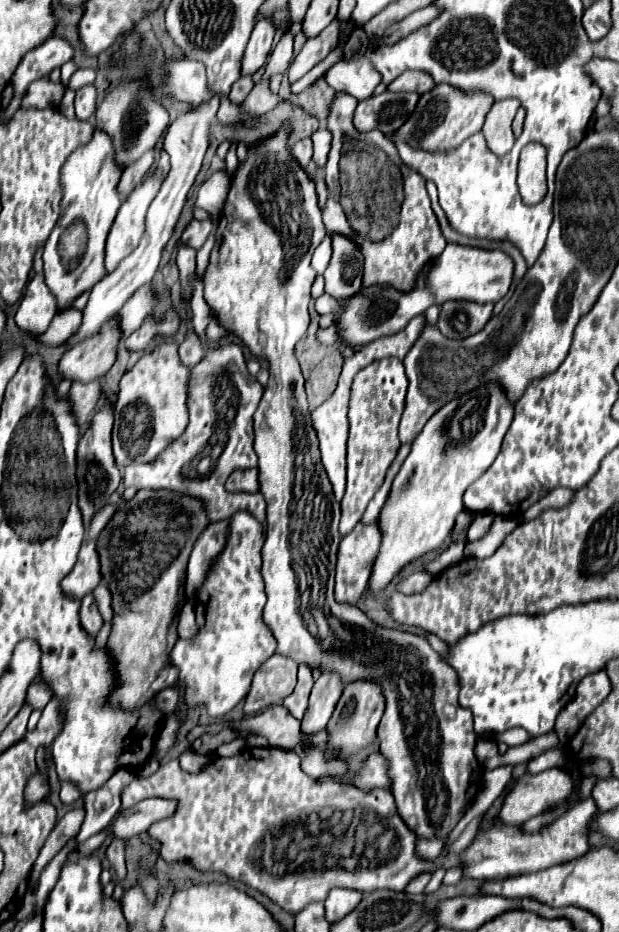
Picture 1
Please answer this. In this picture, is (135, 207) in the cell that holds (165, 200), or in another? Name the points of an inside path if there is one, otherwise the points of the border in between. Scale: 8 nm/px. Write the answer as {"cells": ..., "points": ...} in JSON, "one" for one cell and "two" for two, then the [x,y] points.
{"cells":"two","points":[[106,274],[112,274],[117,269],[117,266],[139,245],[144,234],[144,221],[147,210],[155,196],[159,193],[163,179]]}

